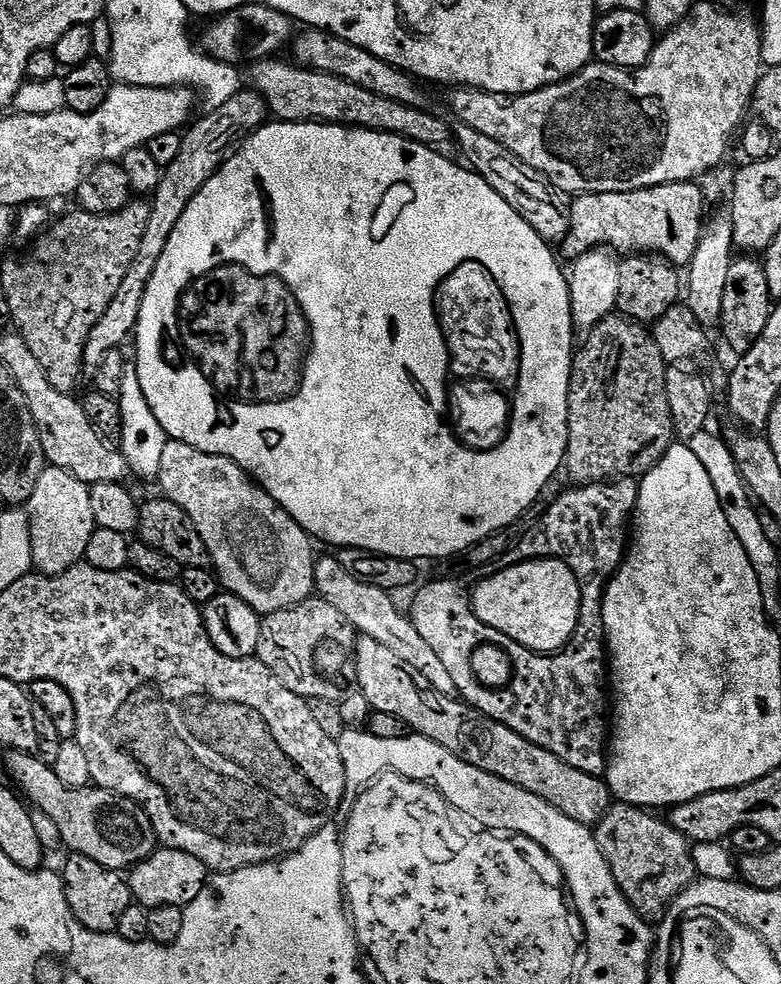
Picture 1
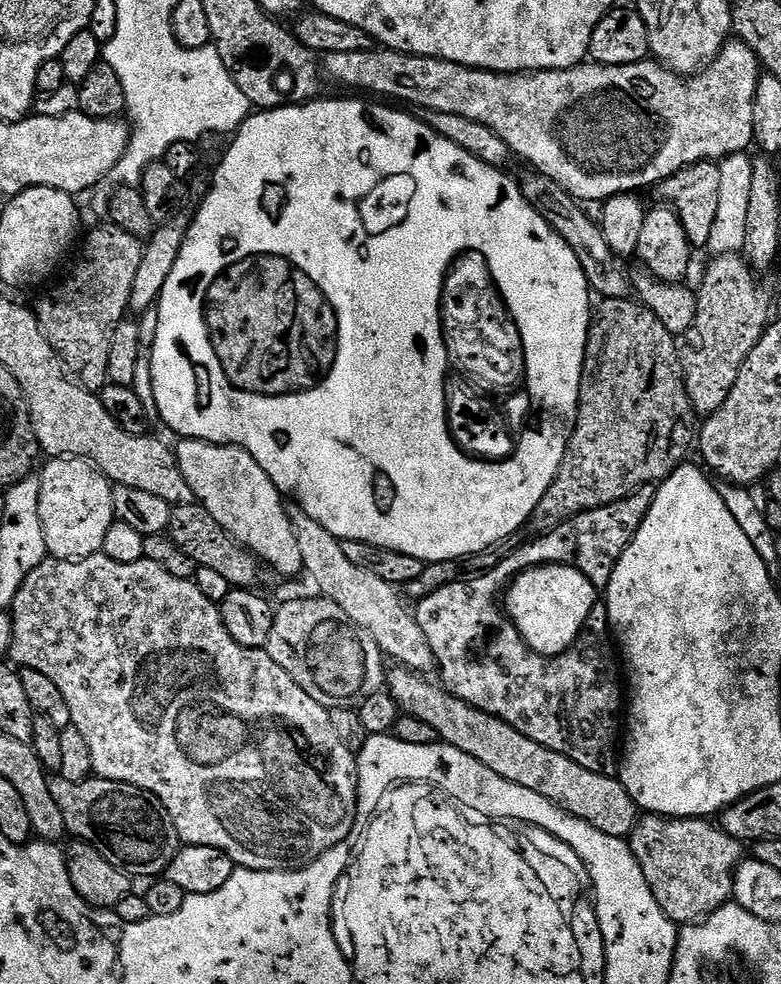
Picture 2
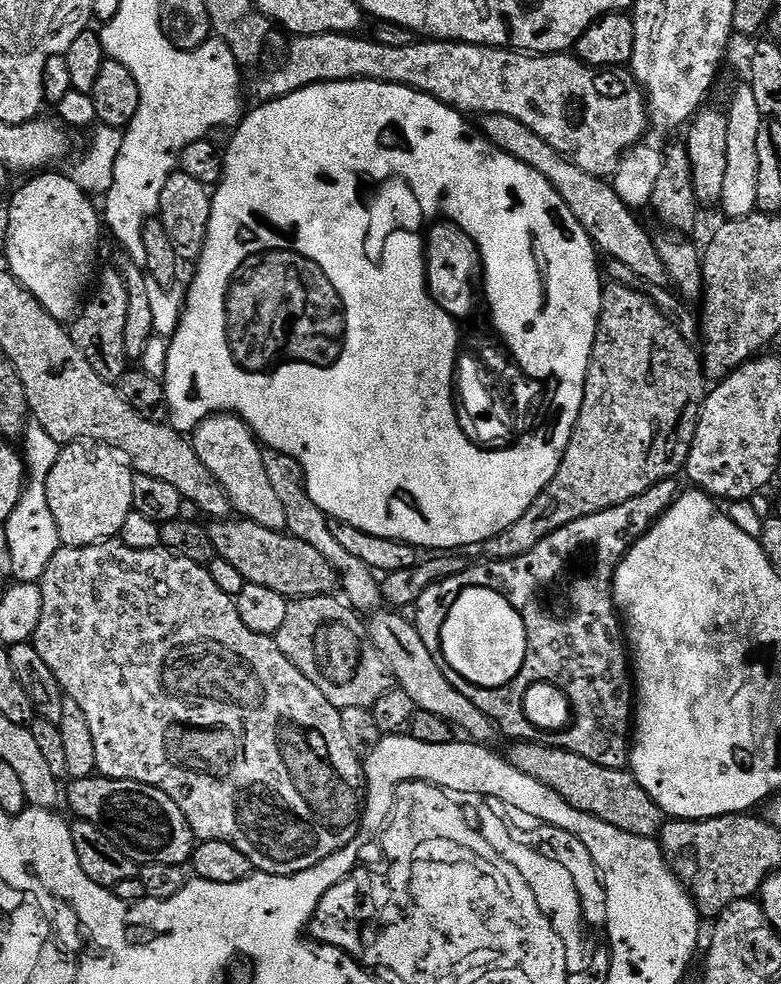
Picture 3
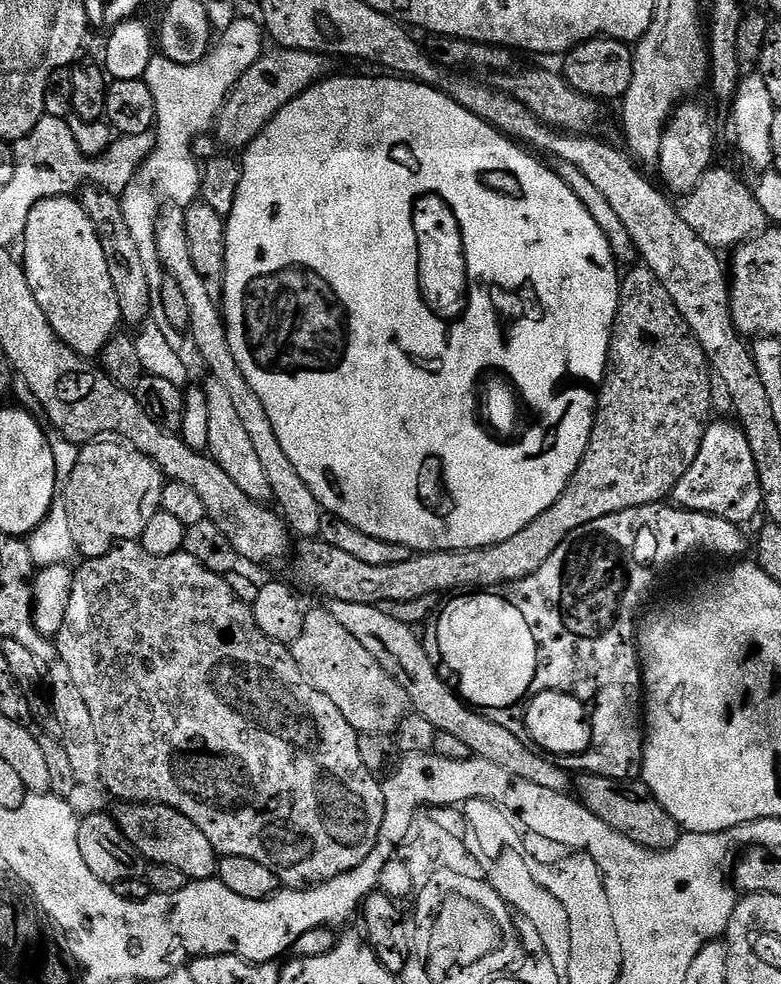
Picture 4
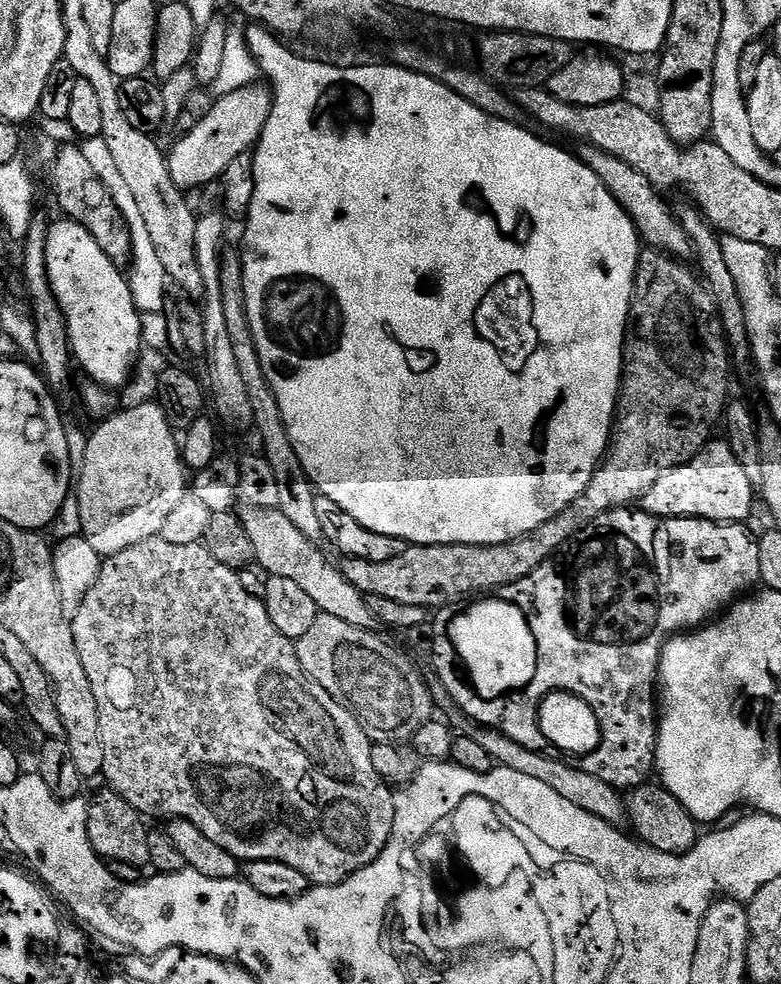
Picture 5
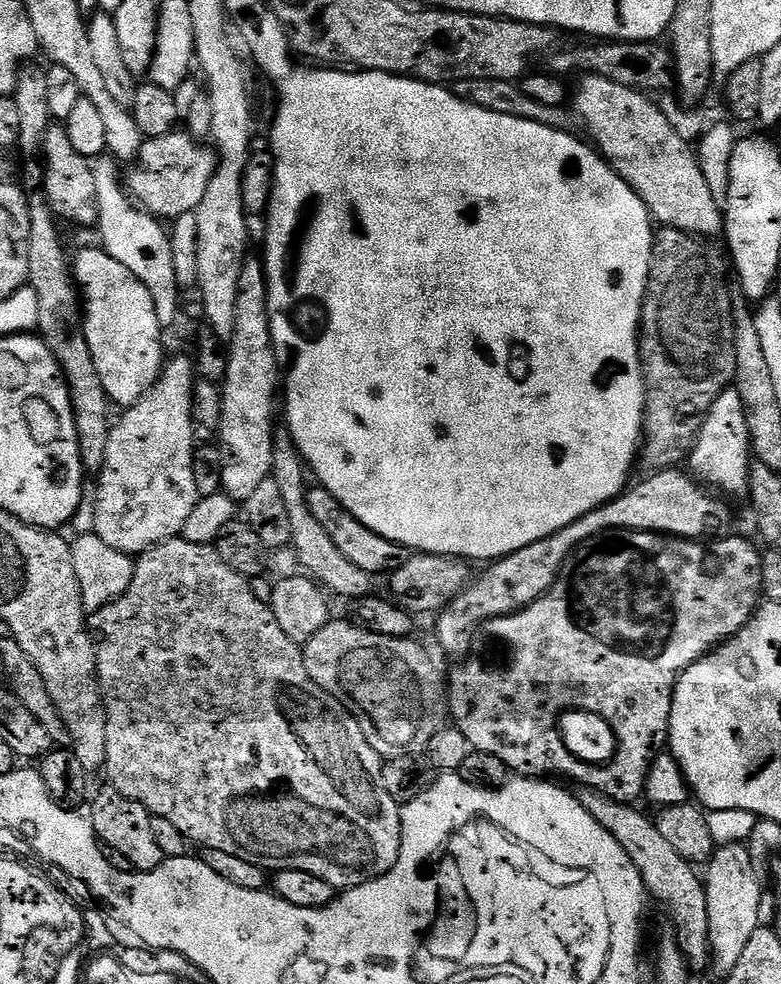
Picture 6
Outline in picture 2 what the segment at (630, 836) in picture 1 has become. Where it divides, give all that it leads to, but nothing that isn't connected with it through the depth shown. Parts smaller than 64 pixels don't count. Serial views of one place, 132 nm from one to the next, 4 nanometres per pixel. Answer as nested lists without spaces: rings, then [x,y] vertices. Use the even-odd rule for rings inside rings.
[[[644,814],[639,817],[630,843],[634,858],[638,858],[642,866],[642,874],[646,874],[646,882],[650,882],[650,890],[654,890],[654,898],[658,898],[658,906],[662,906],[662,910],[676,925],[683,926],[702,921],[733,899],[732,879],[736,876],[737,866],[745,859],[746,848],[741,841],[726,834],[724,829],[711,819]]]

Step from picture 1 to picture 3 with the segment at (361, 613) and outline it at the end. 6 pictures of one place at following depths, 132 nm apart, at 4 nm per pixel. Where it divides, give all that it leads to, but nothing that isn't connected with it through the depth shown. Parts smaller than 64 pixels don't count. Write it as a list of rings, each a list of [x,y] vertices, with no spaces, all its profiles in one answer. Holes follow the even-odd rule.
[[[271,450],[264,452],[264,465],[266,466],[266,474],[270,477],[270,487],[274,489],[274,495],[277,496],[278,502],[282,502],[282,514],[284,515],[287,535],[301,540],[307,548],[313,548],[319,556],[327,560],[342,585],[342,592],[344,588],[349,602],[358,611],[376,612],[382,608],[384,599],[380,593],[380,580],[377,573],[366,567],[358,557],[353,556],[345,545],[344,548],[340,545],[339,538],[332,533],[333,525],[328,517],[318,506],[314,506],[314,502],[310,498],[303,470],[289,456],[283,456]]]

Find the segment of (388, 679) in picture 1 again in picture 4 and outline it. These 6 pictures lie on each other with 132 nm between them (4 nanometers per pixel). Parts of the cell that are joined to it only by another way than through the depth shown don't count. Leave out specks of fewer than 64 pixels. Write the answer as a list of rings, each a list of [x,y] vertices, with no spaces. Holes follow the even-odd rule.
[[[580,774],[575,777],[574,788],[580,791],[578,799],[586,806],[586,810],[590,810],[590,814],[602,818],[606,826],[618,830],[618,834],[638,842],[644,848],[665,852],[680,840],[682,835],[680,824],[674,822],[670,814],[666,814],[666,810],[660,805],[658,798],[654,798],[648,785],[639,779],[611,780],[601,776]]]

